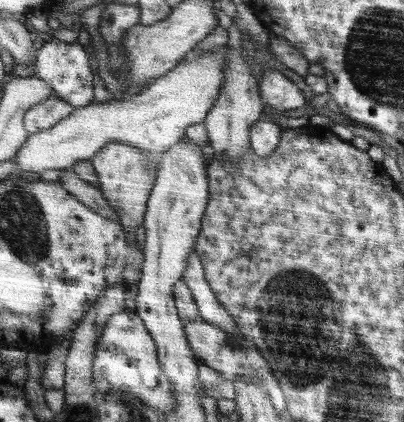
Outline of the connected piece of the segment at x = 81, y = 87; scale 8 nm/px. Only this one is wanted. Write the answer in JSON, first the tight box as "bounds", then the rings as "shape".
{"bounds":[35,37,96,107],"shape":[[[54,37],[50,41],[39,42],[39,55],[35,77],[48,81],[59,98],[79,107],[89,107],[96,102],[95,73],[91,69],[91,55],[85,45],[67,43]]]}

